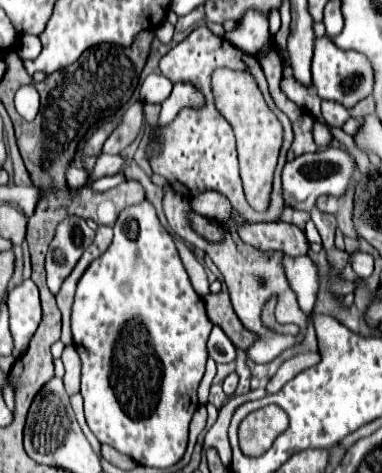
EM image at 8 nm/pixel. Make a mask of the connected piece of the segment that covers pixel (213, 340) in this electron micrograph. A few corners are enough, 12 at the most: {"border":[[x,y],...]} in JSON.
{"border":[[216,325],[208,337],[208,357],[236,359],[236,347]]}

